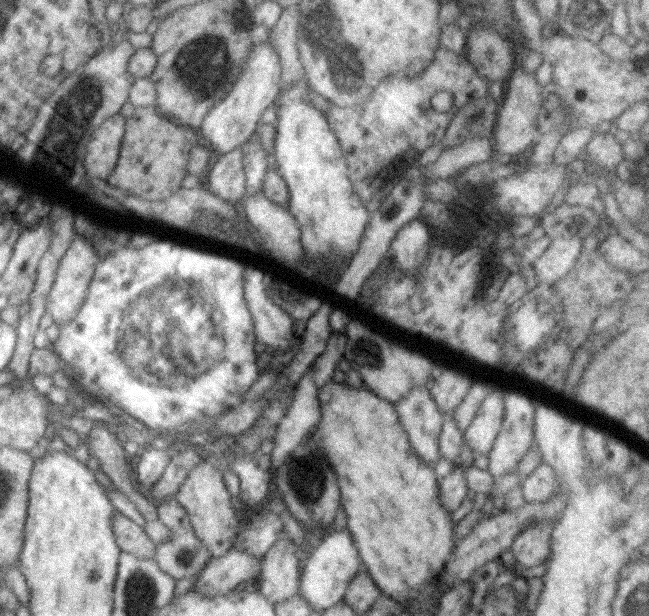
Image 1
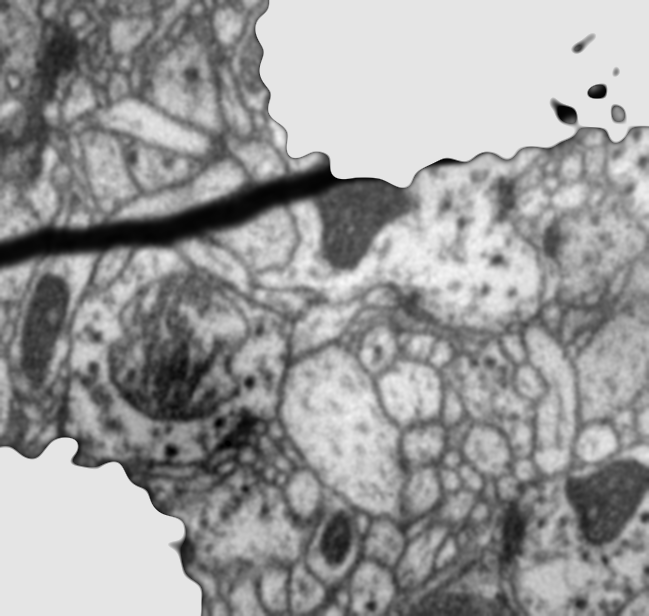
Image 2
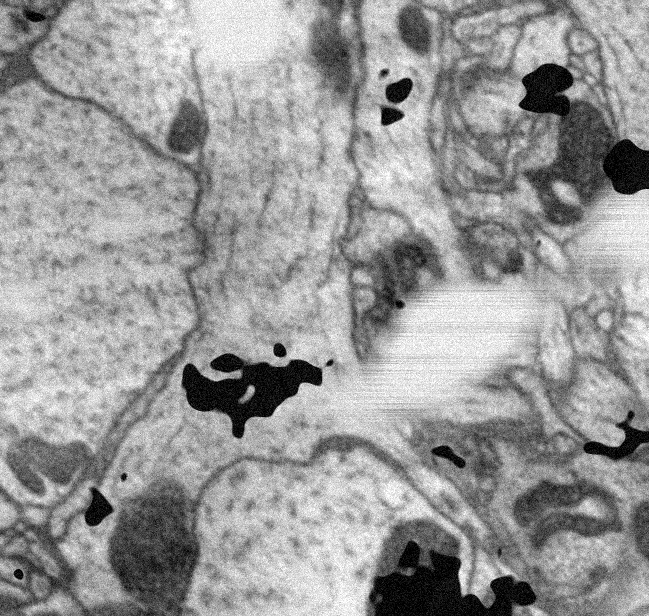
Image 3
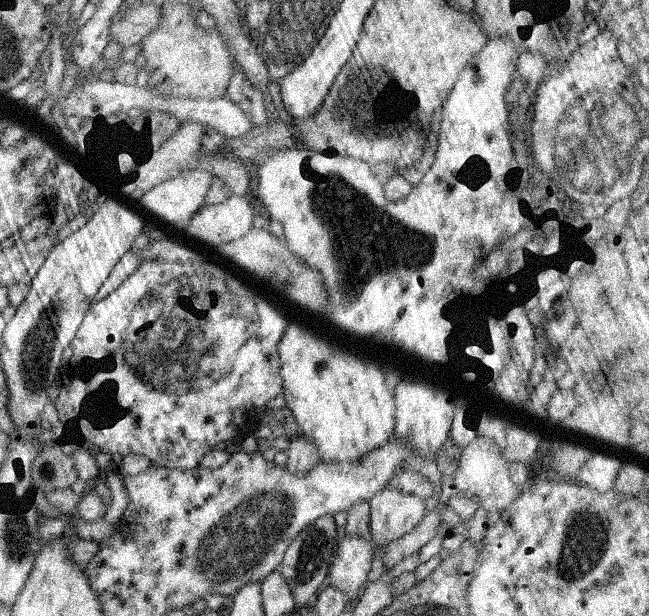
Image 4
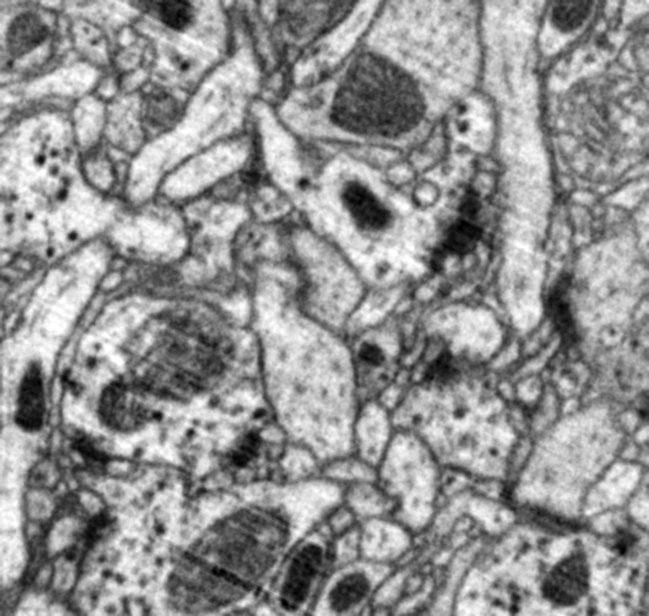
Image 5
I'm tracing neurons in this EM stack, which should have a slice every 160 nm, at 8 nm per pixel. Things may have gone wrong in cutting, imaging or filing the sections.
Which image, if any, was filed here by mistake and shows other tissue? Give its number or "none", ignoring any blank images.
3

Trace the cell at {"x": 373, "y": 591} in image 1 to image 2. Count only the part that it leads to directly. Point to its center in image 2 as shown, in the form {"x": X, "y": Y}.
{"x": 386, "y": 541}

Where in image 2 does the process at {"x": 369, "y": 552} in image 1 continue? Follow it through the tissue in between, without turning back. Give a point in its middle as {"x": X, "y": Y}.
{"x": 333, "y": 418}

